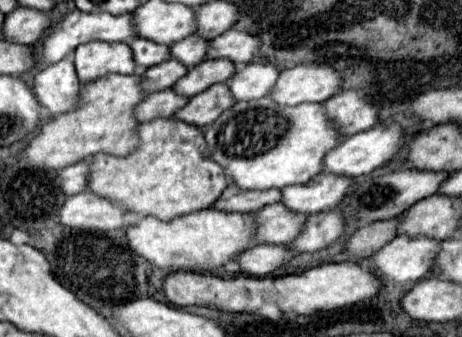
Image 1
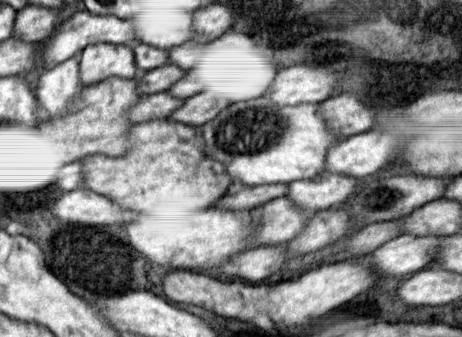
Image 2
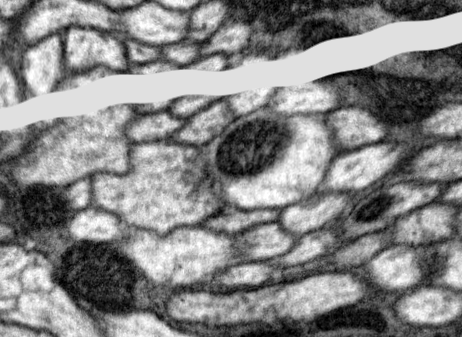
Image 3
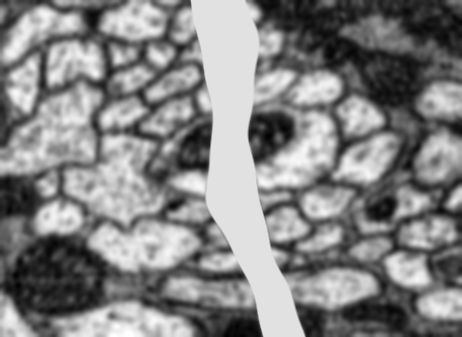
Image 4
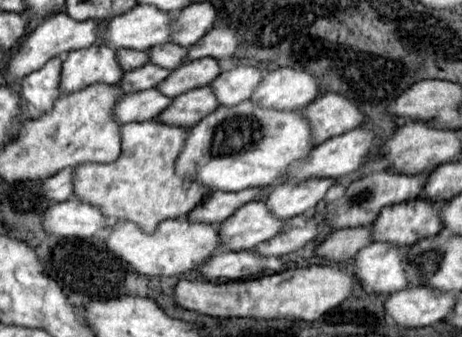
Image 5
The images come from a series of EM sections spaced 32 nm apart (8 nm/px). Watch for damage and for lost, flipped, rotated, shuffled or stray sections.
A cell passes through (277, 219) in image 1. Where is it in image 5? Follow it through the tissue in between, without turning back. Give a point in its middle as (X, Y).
(241, 232)

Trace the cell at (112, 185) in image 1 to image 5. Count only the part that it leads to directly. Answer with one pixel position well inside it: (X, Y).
(142, 187)

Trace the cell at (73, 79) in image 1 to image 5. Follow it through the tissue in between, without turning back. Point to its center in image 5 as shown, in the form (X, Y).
(40, 88)

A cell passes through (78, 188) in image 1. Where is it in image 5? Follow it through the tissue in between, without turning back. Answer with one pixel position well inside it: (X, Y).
(57, 188)

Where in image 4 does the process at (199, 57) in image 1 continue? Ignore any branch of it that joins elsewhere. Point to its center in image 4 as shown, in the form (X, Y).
(161, 55)

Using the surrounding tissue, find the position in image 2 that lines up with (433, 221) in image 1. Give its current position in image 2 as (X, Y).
(442, 221)

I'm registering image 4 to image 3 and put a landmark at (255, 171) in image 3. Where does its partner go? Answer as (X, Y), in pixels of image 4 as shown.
(269, 156)

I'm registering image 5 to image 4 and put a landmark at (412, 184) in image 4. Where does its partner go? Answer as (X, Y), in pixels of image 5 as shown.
(394, 170)

